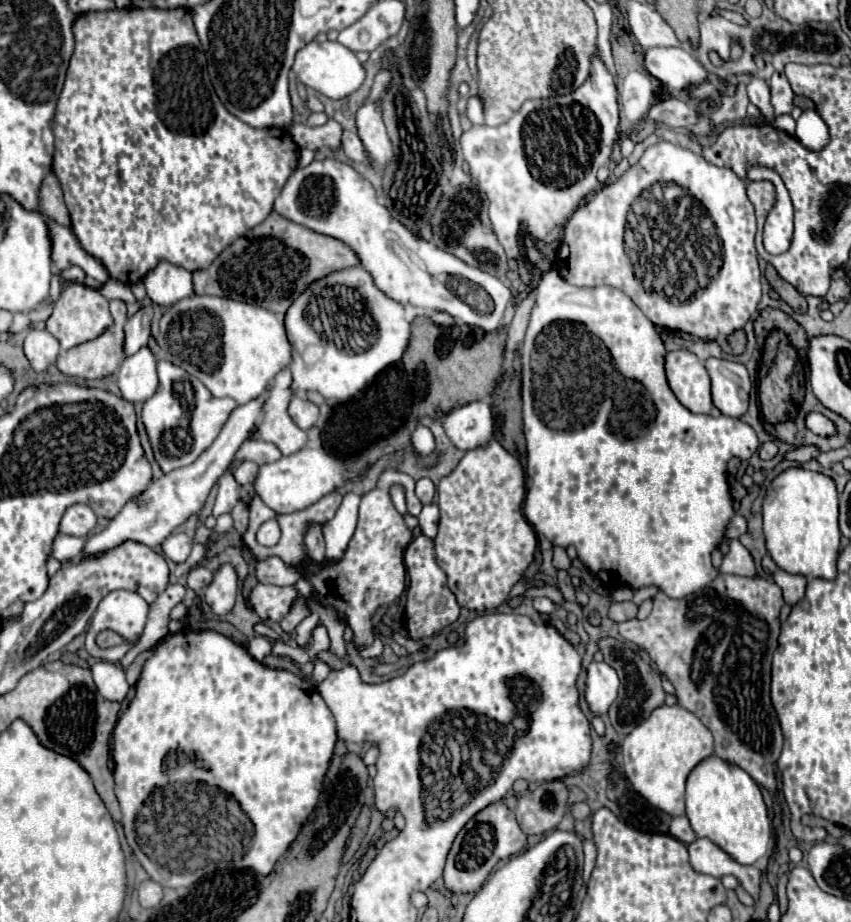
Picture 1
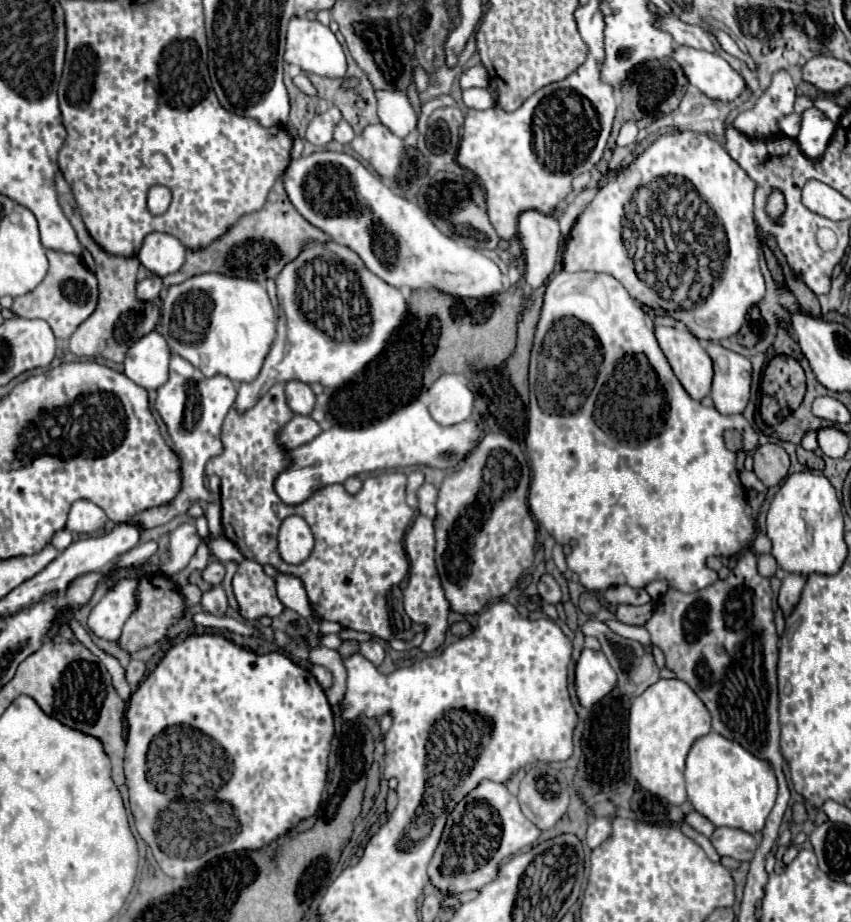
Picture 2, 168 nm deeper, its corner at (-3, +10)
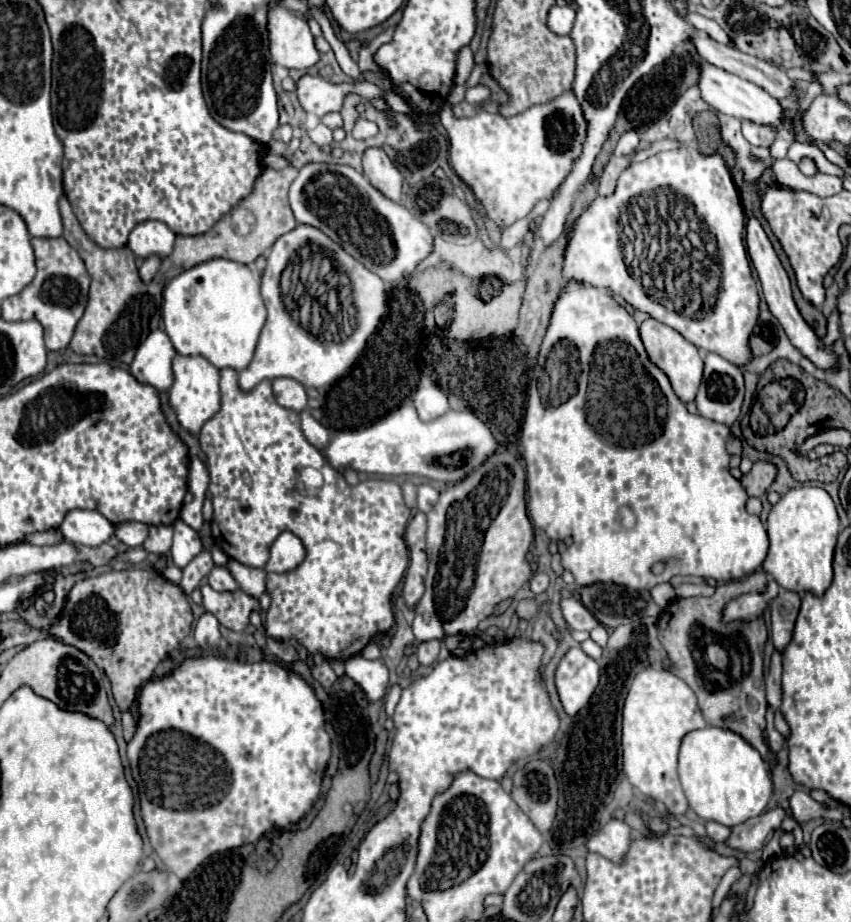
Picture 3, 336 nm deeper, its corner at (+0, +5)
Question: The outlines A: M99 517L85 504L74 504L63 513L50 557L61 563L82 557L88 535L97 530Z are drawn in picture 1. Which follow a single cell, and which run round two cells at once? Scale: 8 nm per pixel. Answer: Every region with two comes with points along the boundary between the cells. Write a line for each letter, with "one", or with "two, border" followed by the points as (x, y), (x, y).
A: two, border (59, 533), (73, 535), (86, 537)

